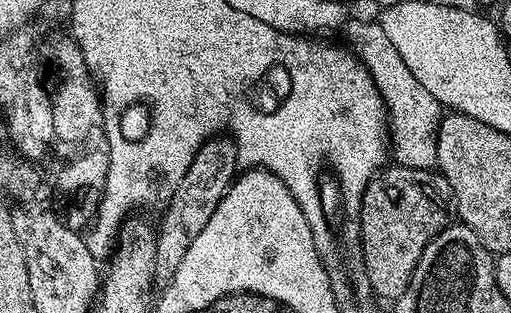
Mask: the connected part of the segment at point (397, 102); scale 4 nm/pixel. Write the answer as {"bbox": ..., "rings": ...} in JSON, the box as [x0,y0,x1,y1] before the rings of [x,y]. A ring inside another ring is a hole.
{"bbox":[343,20,443,170],"rings":[[[348,20],[343,27],[348,41],[353,45],[352,50],[355,55],[363,62],[363,65],[370,71],[371,78],[374,80],[378,91],[382,96],[383,104],[387,108],[388,130],[391,136],[391,155],[394,162],[399,165],[407,166],[415,170],[434,170],[438,166],[436,159],[436,131],[443,118],[443,105],[439,102],[431,91],[426,91],[422,86],[419,77],[413,75],[411,69],[406,66],[405,61],[398,54],[397,47],[389,40],[389,35],[385,34],[382,22],[376,21],[355,21]]]}

